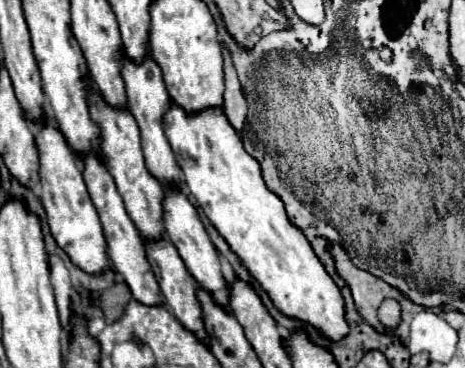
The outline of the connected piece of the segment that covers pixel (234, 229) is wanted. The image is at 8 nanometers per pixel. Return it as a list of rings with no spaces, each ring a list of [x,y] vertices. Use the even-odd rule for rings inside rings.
[[[171,101],[169,109],[163,115],[163,127],[171,143],[171,149],[177,157],[177,163],[183,171],[187,189],[197,197],[209,221],[225,237],[231,249],[241,257],[249,273],[267,291],[273,305],[283,315],[313,325],[327,339],[341,339],[341,335],[345,335],[345,311],[343,311],[343,299],[339,287],[333,283],[333,279],[329,279],[317,255],[313,255],[313,249],[309,247],[305,235],[301,235],[301,231],[289,223],[281,199],[265,187],[265,181],[261,179],[259,163],[243,149],[243,141],[239,133],[233,129],[233,125],[229,123],[225,111],[221,107],[207,107],[199,113],[187,113],[183,107]]]

